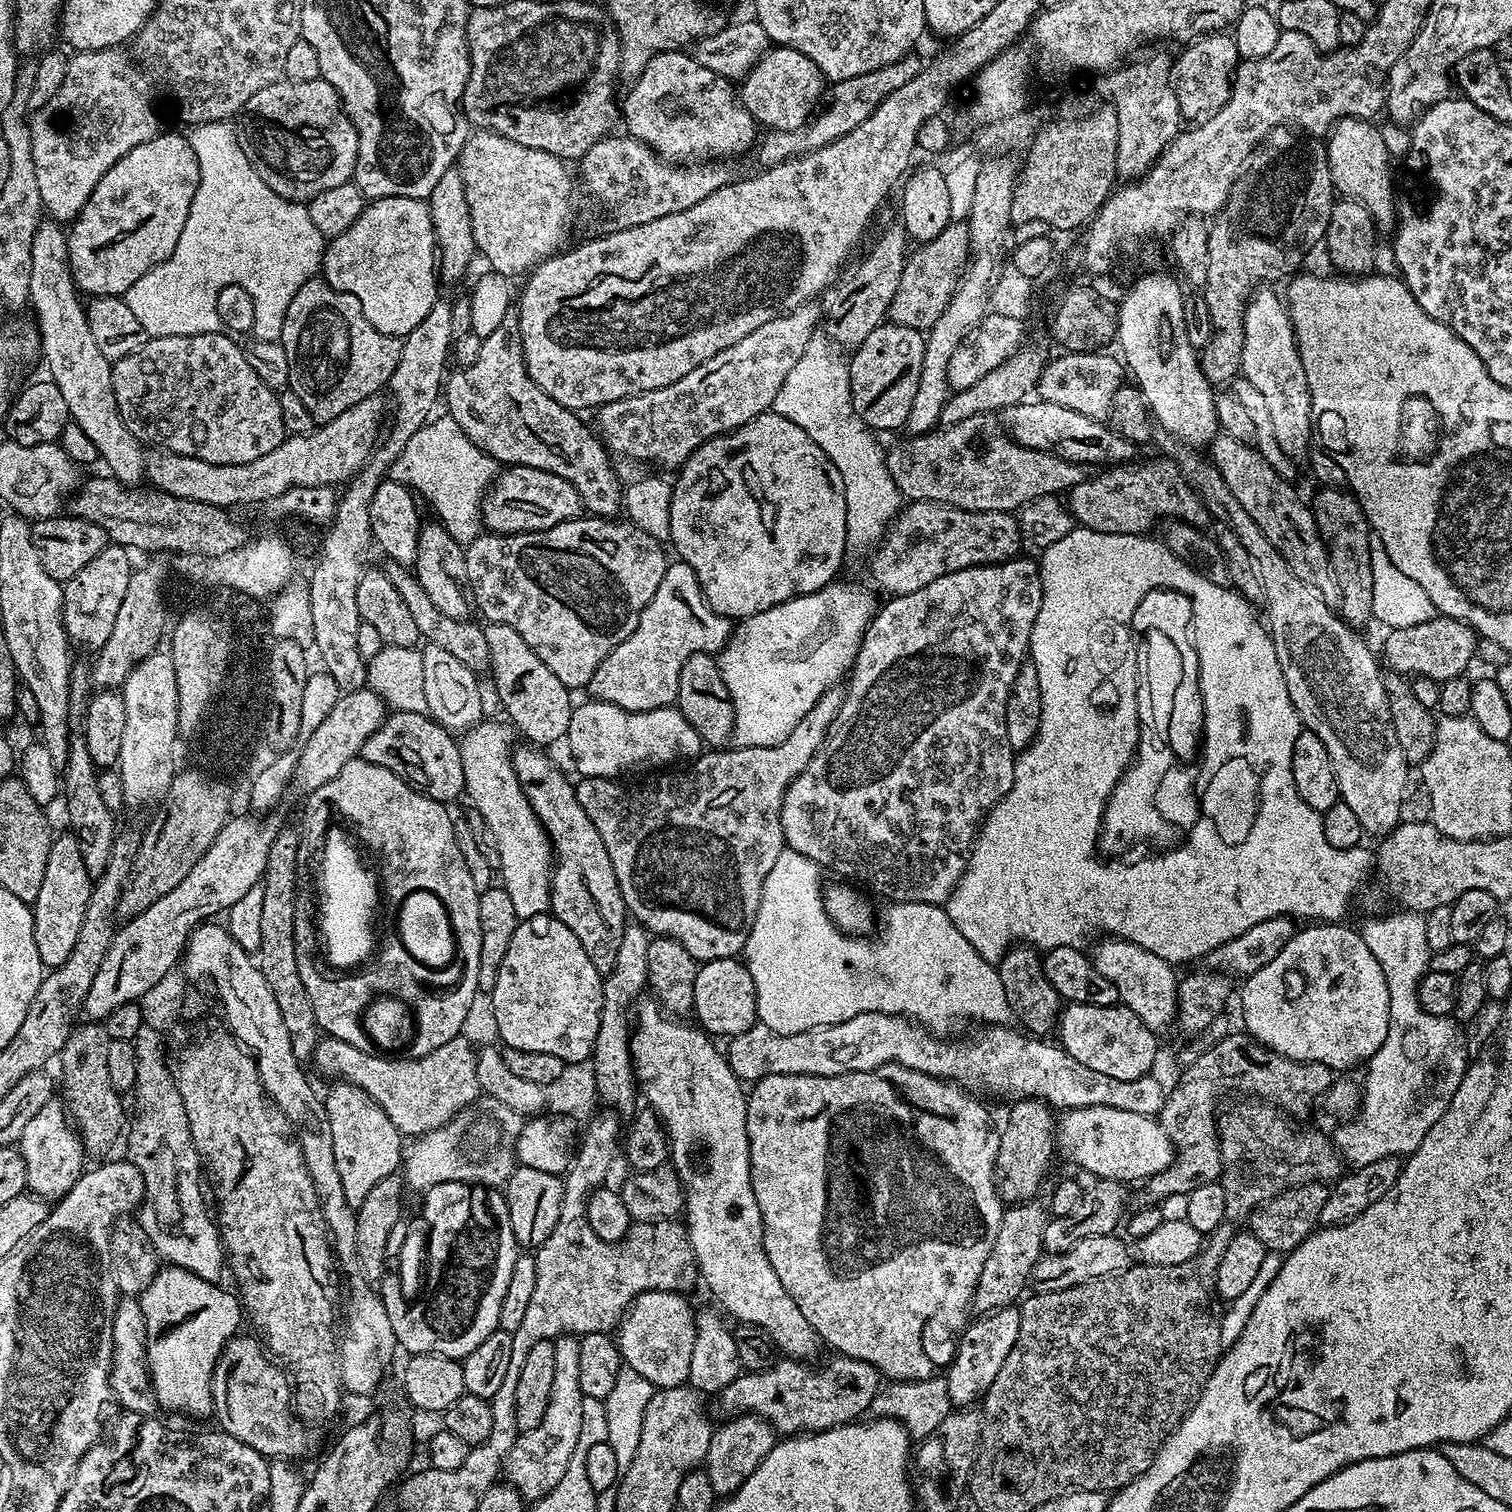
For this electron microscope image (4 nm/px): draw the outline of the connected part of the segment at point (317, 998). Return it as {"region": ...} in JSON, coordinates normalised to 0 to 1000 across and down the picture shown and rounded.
{"region":[[[194,602],[194,631],[197,634],[197,644],[200,647],[200,652],[202,652],[202,657],[205,657],[205,665],[208,665],[208,673],[210,681],[220,688],[226,688],[240,696],[247,695],[247,688],[241,688],[238,685],[237,673],[241,669],[239,660],[234,657],[234,649],[228,651],[217,651],[217,648],[212,648],[209,640],[206,640],[206,626],[210,624],[210,610],[204,607],[202,602]]]}

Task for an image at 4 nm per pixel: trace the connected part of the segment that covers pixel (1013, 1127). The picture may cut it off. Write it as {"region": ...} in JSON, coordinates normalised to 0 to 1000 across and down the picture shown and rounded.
{"region":[[[675,726],[667,735],[664,746],[661,747],[660,766],[659,767],[659,786],[665,797],[682,794],[688,786],[693,769],[697,765],[697,733],[692,728]]]}

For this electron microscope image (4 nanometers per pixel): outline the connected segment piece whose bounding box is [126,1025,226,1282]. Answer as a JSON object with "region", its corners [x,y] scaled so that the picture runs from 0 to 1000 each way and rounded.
{"region":[[[95,678],[93,680],[91,684],[88,688],[89,692],[89,698],[91,700],[91,713],[90,714],[90,719],[89,720],[89,726],[90,725],[90,738],[89,742],[85,743],[83,754],[85,751],[85,762],[83,762],[83,766],[87,768],[89,772],[94,776],[95,784],[95,784],[95,793],[93,794],[92,800],[90,803],[90,808],[91,810],[95,813],[99,821],[101,823],[101,826],[103,829],[112,837],[114,838],[124,839],[128,843],[131,843],[131,845],[134,847],[140,847],[141,848],[145,847],[146,843],[149,843],[149,841],[149,829],[147,822],[146,819],[146,813],[142,806],[138,807],[138,802],[135,800],[135,788],[132,786],[132,778],[134,780],[134,766],[128,766],[128,751],[126,750],[125,741],[123,739],[123,734],[120,730],[120,726],[118,720],[116,719],[116,712],[114,710],[111,709],[111,705],[110,704],[110,698],[108,697],[108,690],[107,689],[108,685],[106,682],[103,680],[101,680],[98,678]]]}

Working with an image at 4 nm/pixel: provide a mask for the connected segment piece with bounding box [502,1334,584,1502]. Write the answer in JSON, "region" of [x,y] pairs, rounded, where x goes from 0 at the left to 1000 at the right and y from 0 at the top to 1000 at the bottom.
{"region":[[[374,882],[366,887],[366,919],[364,919],[364,930],[356,943],[350,947],[345,947],[337,962],[335,962],[332,976],[338,983],[343,985],[347,993],[358,992],[374,975],[377,964],[382,956],[382,948],[385,948],[385,914],[382,914],[382,893],[384,887],[380,883]]]}

